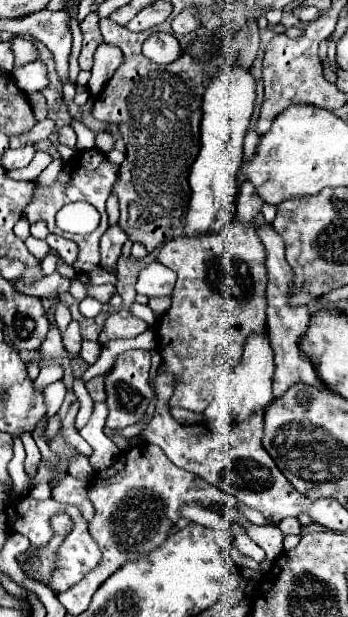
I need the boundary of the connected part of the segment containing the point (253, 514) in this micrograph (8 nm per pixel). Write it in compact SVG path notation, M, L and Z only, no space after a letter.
M238 502L237 507L240 513L242 513L251 523L255 525L262 526L272 524L268 520L266 520L266 518L262 516L260 512L252 510L251 508L249 508L245 504L242 504L241 502Z

